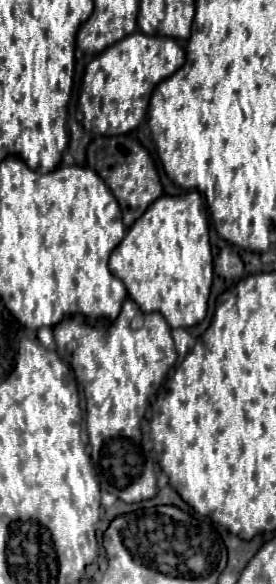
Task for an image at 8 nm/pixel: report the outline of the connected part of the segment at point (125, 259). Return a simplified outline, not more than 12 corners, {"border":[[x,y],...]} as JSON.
{"border":[[203,195],[153,201],[109,269],[143,313],[203,321],[213,257]]}

